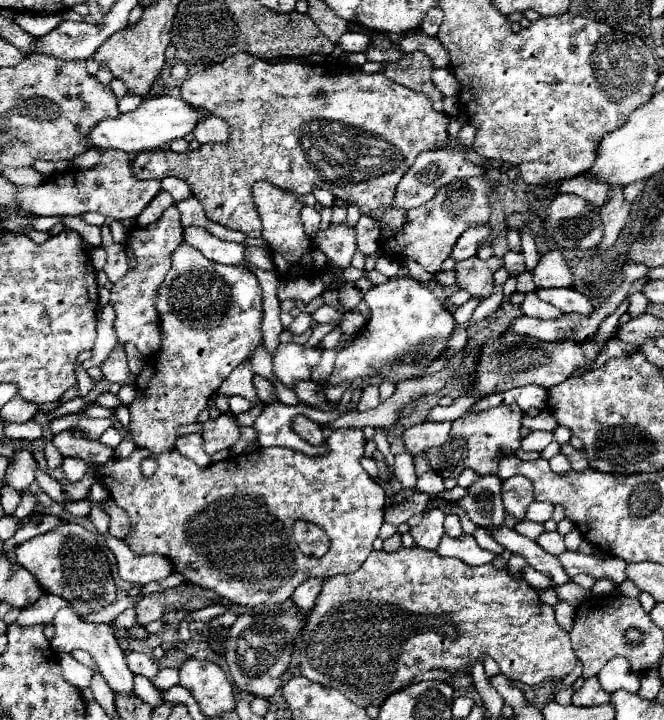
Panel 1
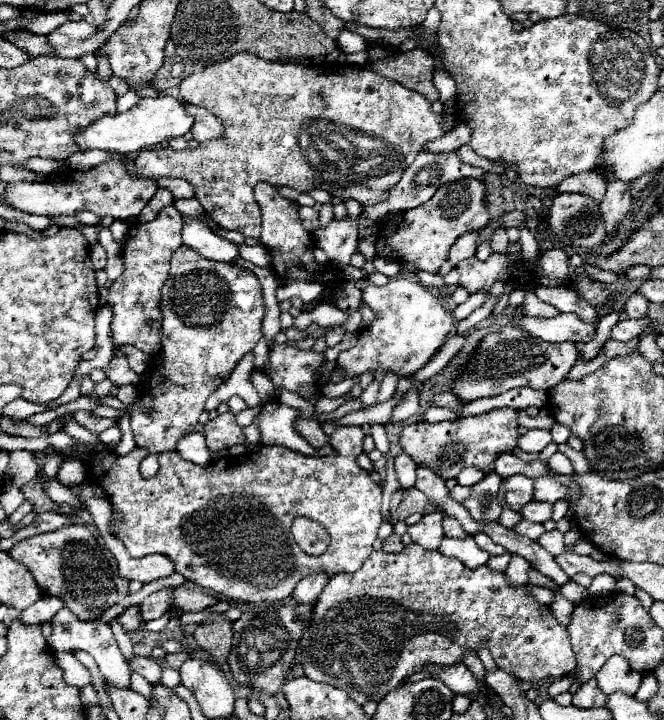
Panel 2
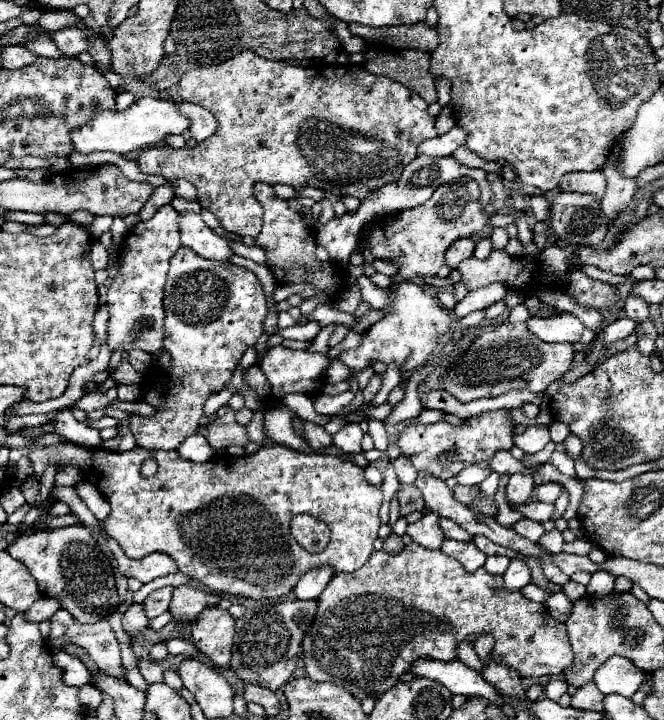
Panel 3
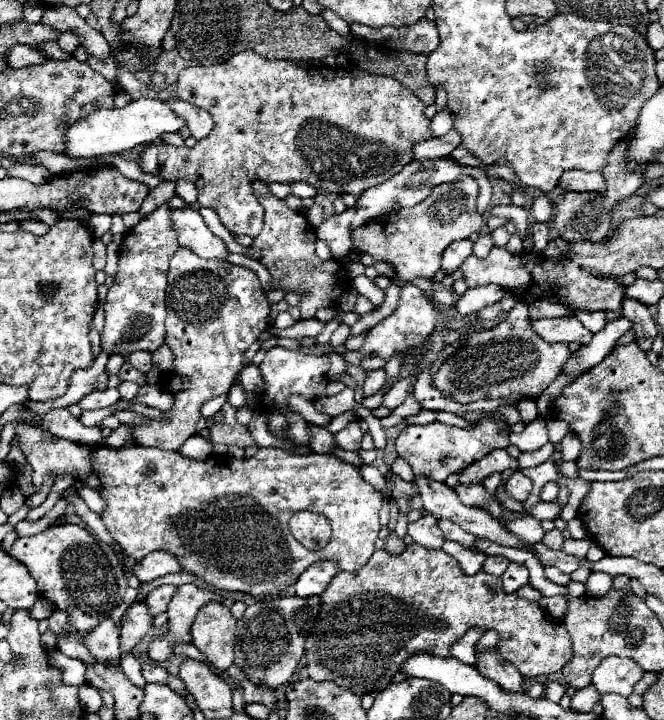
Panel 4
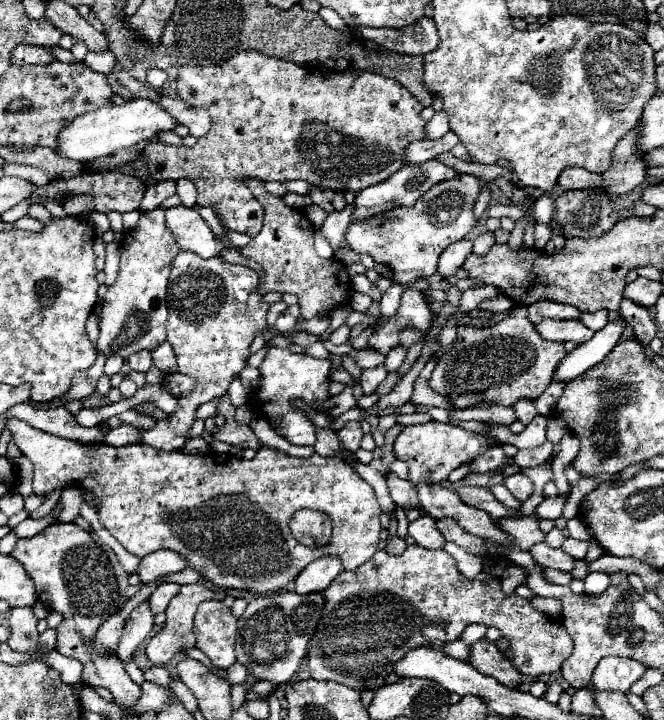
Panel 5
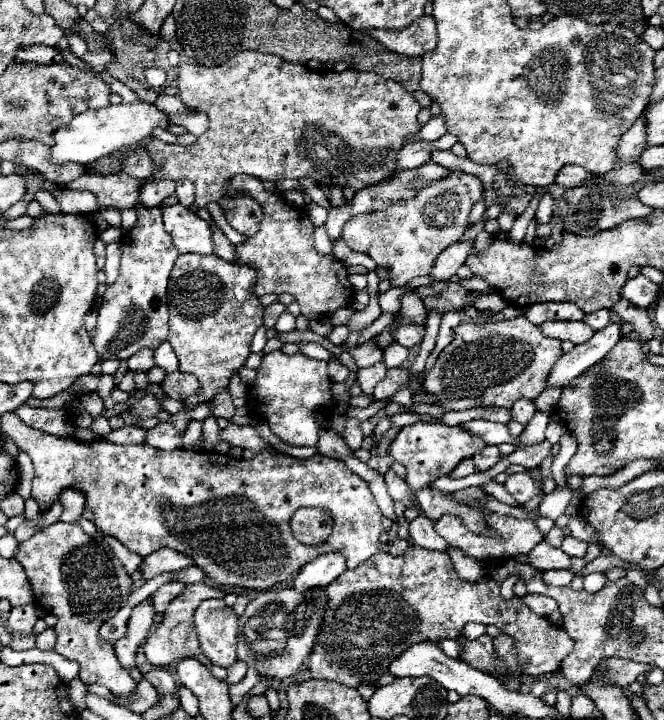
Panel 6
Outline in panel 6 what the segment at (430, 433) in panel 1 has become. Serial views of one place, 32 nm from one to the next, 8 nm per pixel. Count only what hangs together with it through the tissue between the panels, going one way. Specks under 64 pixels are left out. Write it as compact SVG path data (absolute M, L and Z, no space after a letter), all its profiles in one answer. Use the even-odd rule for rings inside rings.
M416 422L412 426L404 426L396 440L390 444L390 456L396 462L404 462L408 476L406 482L412 492L418 492L420 488L428 486L436 478L452 472L464 458L472 458L480 450L486 448L486 442L460 426L446 426L440 422Z

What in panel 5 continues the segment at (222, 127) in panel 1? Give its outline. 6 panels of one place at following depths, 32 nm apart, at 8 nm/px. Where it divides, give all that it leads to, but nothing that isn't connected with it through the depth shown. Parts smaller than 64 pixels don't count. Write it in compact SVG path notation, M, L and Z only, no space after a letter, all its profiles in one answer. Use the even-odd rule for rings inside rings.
M164 96L164 98L160 98L160 104L164 104L164 108L168 108L168 112L172 112L172 116L176 116L176 120L180 120L180 124L188 126L190 134L196 138L204 136L212 126L208 112L204 112L202 108L194 108L194 106L186 104L178 96L174 96L174 98Z

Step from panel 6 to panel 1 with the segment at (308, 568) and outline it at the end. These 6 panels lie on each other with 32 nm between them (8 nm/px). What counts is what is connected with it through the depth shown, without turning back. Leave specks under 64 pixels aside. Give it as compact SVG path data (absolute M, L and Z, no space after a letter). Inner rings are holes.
M306 580L304 584L300 584L296 588L296 592L292 594L292 600L294 600L296 608L302 610L302 612L310 612L322 584L324 584L324 580Z

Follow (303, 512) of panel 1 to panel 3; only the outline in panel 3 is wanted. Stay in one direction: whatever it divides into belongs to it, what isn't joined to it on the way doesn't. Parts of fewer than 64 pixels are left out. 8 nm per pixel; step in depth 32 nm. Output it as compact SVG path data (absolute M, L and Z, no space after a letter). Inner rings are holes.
M356 424L344 426L332 435L333 443L338 446L336 456L326 454L302 454L286 446L262 446L254 454L246 454L240 458L234 456L220 456L216 454L212 460L204 464L196 464L190 460L184 460L176 450L172 452L148 452L146 448L136 446L130 452L110 452L104 448L94 448L94 454L90 448L82 448L76 444L64 444L64 446L46 446L44 450L32 448L28 450L30 460L34 464L34 478L40 480L42 472L48 464L56 464L58 468L64 468L68 464L74 464L82 468L84 476L92 470L92 480L100 494L110 502L112 512L106 520L106 532L116 538L124 552L132 558L144 558L152 552L164 552L170 558L174 558L178 572L190 576L192 580L198 580L206 588L238 598L250 598L250 600L280 600L284 598L296 582L310 572L312 568L320 566L332 566L334 572L356 572L364 566L368 556L374 552L374 540L378 538L380 528L380 504L382 504L382 492L380 488L372 486L364 478L364 468L356 466L348 454L362 452L362 428ZM146 458L156 458L158 472L150 478L144 478L140 474L142 462ZM296 514L310 514L330 528L330 544L320 554L308 554L290 534L290 520Z

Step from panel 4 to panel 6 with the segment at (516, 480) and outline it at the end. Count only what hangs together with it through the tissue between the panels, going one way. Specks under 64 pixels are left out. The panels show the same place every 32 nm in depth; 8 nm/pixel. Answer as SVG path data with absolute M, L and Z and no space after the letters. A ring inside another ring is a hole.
M510 474L504 482L504 486L508 488L508 492L520 502L528 502L530 498L534 498L538 494L538 488L534 484L534 480L528 474Z

